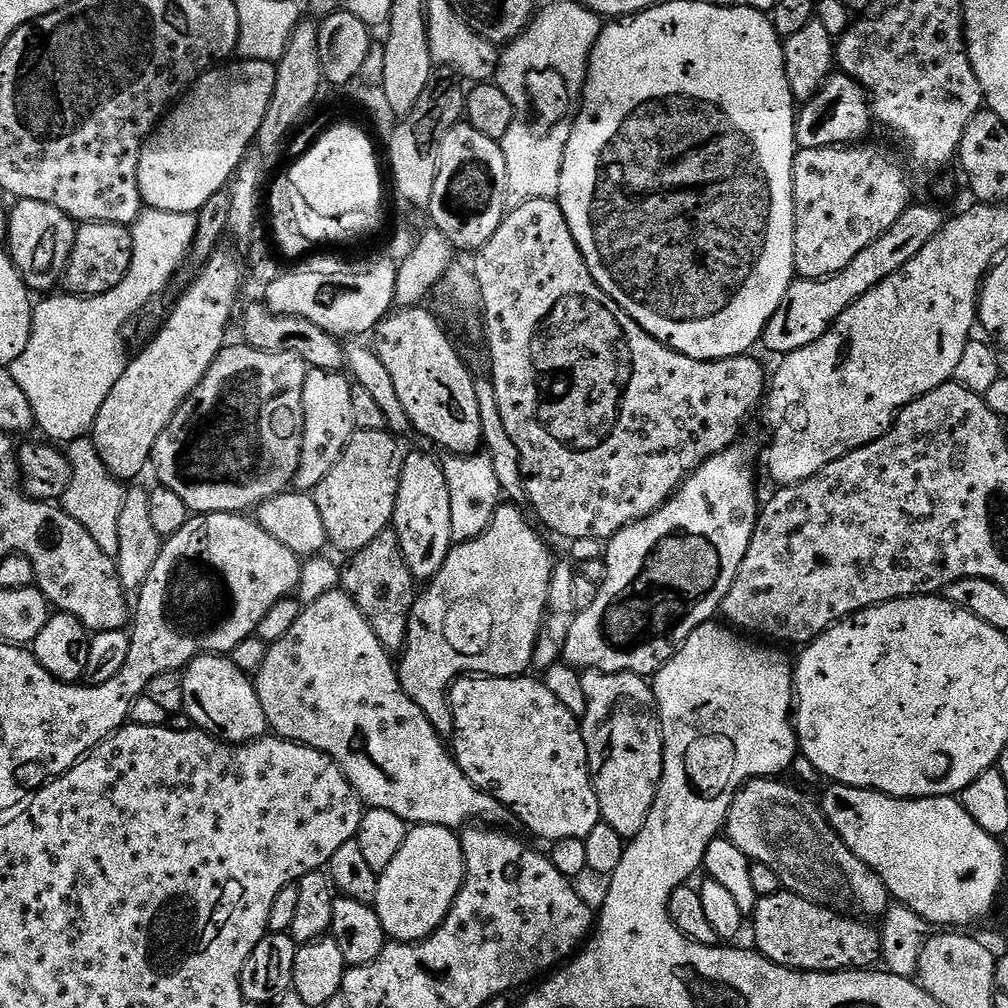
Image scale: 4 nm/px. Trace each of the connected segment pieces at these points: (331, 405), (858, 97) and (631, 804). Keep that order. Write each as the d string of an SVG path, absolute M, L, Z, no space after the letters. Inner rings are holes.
M317 368L309 371L302 390L304 433L300 437L300 463L296 465L294 481L295 487L305 494L311 493L320 485L322 478L326 478L333 466L334 457L346 443L344 424L346 428L346 421L350 416L352 389L353 385L343 375Z
M836 70L810 99L803 101L796 113L796 147L838 148L856 146L874 128L874 117L869 93L857 80Z
M585 671L581 675L582 694L584 695L584 714L582 717L582 731L586 750L588 751L588 773L592 776L592 785L598 798L600 807L600 819L603 823L614 826L614 830L625 838L636 836L642 830L646 818L652 809L652 803L656 797L656 787L660 784L662 770L664 769L664 735L660 729L660 714L656 711L656 697L650 694L650 684L645 677L636 676L633 672L594 672Z

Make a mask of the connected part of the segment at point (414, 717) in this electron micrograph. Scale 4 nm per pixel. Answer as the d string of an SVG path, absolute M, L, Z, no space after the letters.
M343 590L324 592L314 603L303 605L300 617L290 627L290 630L287 630L286 634L282 635L282 638L278 638L277 641L270 644L265 654L265 660L254 673L254 683L258 694L258 702L261 703L262 714L268 719L269 729L279 736L281 740L292 740L296 744L305 744L308 748L324 752L344 771L350 786L368 808L390 810L390 814L398 814L398 818L402 818L412 826L433 824L434 826L442 826L453 830L463 829L469 821L479 821L481 825L492 826L497 823L495 820L500 820L503 816L506 816L504 805L498 803L490 793L474 787L470 782L470 778L466 778L466 774L456 765L455 755L449 749L448 752L444 749L444 744L440 741L443 740L441 733L436 731L436 728L426 718L426 714L402 690L400 673L393 657L384 649L382 642L378 642L370 622L366 622L362 610L358 610L358 606L349 598L347 592Z

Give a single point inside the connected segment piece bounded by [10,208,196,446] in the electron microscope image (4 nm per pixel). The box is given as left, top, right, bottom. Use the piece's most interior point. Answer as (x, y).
(77, 351)

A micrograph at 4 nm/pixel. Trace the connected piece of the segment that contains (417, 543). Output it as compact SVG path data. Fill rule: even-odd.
M412 452L403 457L391 527L413 581L433 580L438 570L442 570L449 550L454 547L450 526L450 492L446 486L443 463L439 459L435 460L424 452Z

